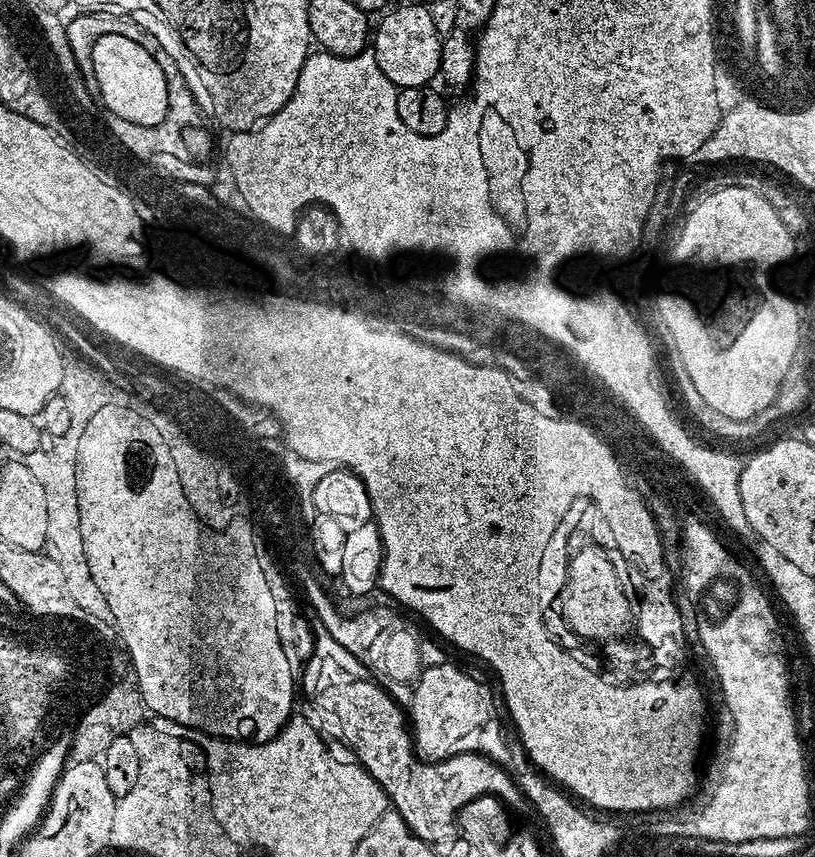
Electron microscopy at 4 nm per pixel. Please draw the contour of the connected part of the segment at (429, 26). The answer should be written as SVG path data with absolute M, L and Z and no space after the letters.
M404 4L401 8L393 7L379 17L380 25L375 25L374 39L370 44L370 51L376 56L378 66L386 78L396 85L397 89L410 86L428 86L432 79L440 76L440 41L442 37L438 30L434 30L434 18L430 18L430 7L425 4Z

